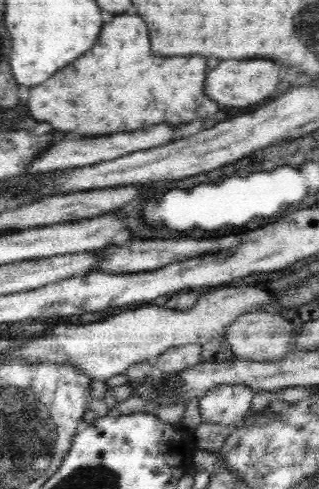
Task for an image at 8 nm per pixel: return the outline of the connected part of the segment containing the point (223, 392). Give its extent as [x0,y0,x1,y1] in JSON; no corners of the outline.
[199,383,255,426]

